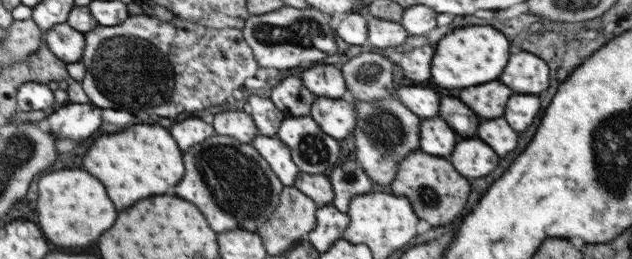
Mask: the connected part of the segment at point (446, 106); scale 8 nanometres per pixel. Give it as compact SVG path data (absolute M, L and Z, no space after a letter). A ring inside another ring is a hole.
M444 97L440 103L440 117L460 135L460 137L472 137L478 129L478 115L464 105L456 97Z

